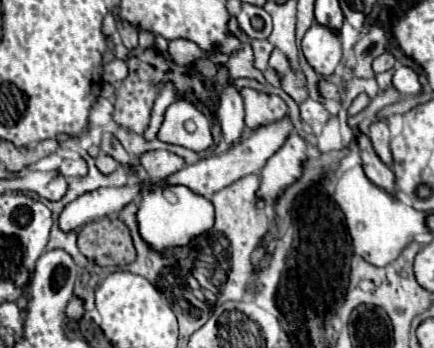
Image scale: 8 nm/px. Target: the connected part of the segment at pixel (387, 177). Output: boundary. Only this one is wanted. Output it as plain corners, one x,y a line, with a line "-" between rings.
359,132
357,134
357,146
359,146
359,154
361,154
361,160
363,160
363,170
367,174
367,178
381,186
383,190
387,192
395,192
395,176
391,172
389,166
385,166
381,162
381,158
375,154
373,146
371,146
371,140
367,138
367,134

